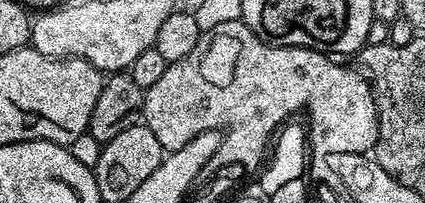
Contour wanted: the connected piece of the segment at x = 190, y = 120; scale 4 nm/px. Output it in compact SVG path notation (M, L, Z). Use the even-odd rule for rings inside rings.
M242 19L226 21L215 29L204 31L188 56L168 64L160 80L145 89L141 120L149 130L153 130L164 153L181 150L181 146L185 146L185 142L193 142L197 134L222 132L226 147L231 147L232 162L243 168L258 169L264 163L269 145L280 127L296 115L294 112L308 108L311 111L309 152L312 157L330 158L333 154L358 152L367 154L374 149L379 137L375 94L371 91L370 79L362 71L354 72L343 64L346 63L316 48L286 48L280 44L269 44Z

